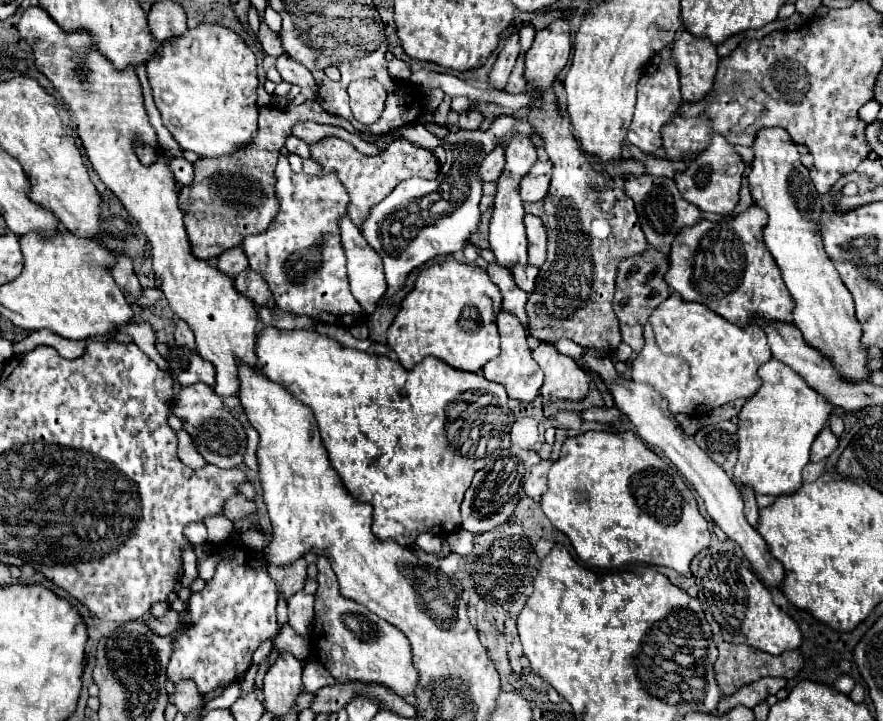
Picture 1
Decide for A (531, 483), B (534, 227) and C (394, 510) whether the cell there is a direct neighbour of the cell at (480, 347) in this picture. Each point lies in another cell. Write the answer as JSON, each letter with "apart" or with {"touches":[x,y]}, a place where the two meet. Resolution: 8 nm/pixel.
{"A":"apart","B":"apart","C":{"touches":[437,358]}}

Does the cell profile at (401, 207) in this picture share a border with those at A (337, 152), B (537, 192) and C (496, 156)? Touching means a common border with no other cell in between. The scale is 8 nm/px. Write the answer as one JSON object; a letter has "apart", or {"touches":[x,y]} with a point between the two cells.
{"A":{"touches":[378,203]},"B":"apart","C":{"touches":[483,161]}}

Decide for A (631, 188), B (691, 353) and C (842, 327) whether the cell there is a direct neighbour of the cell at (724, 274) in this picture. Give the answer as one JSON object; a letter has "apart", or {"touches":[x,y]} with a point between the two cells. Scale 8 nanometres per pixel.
{"A":{"touches":[678,232]},"B":{"touches":[711,310]},"C":{"touches":[774,260]}}

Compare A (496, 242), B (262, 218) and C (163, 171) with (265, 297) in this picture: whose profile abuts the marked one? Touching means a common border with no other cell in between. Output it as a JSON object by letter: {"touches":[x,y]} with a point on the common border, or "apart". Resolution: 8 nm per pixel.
{"A":"apart","B":"apart","C":{"touches":[243,293]}}

